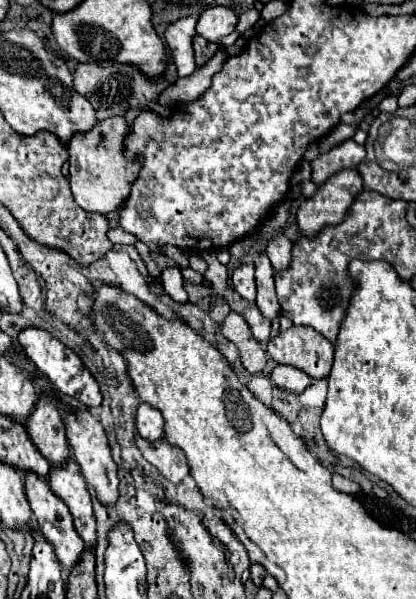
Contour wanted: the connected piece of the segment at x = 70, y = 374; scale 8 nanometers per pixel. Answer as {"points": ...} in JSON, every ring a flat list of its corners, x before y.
{"points":[[31,327,23,329,23,333,19,333,19,345,23,347,23,351,29,357,29,361,35,363,39,373,45,375,55,385,55,389,59,389,61,393,77,399,85,407,101,405,101,393,99,393,99,385,97,385,95,377,89,373,89,369,83,365,83,361,69,347,59,343,47,331,31,329]]}

